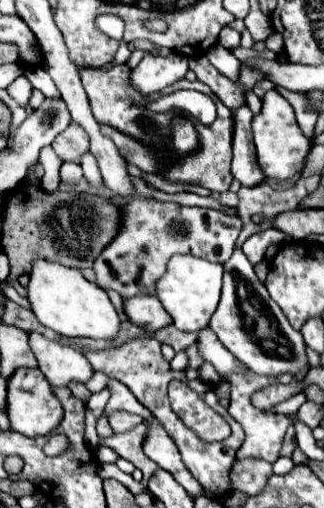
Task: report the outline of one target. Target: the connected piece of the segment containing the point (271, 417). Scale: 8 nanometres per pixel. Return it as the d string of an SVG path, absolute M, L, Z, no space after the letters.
M249 368L245 372L237 372L237 376L229 378L231 384L231 406L229 414L243 426L245 430L245 442L237 452L237 458L263 458L267 462L275 462L279 458L279 450L283 444L283 436L289 424L293 424L293 418L285 414L265 414L263 410L255 408L251 404L251 394L263 386L269 386L269 376L257 376Z

